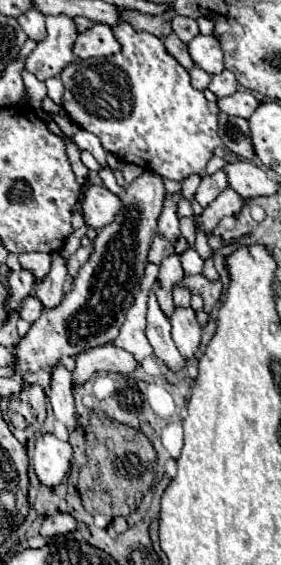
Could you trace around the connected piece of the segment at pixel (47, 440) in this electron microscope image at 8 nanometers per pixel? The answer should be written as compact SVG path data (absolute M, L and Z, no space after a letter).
M41 434L31 452L31 466L45 486L57 486L69 470L71 456L69 442L59 440L55 434Z

